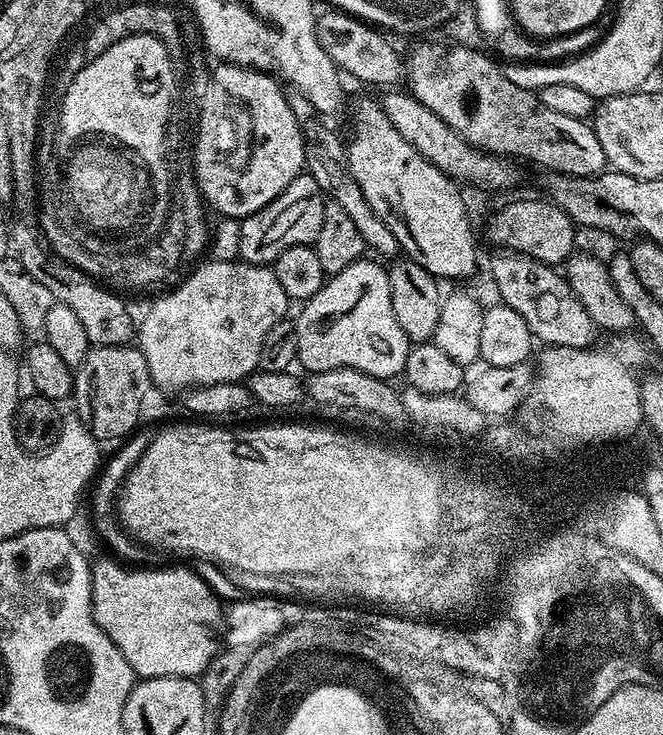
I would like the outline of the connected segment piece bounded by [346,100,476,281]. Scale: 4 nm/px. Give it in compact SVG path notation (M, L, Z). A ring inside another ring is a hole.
M372 100L357 102L356 109L352 112L352 137L347 137L346 149L348 152L348 169L350 174L354 174L354 182L358 182L358 186L362 186L362 194L366 194L366 202L370 202L374 214L378 214L378 218L382 218L382 222L386 222L386 226L390 226L394 238L398 238L403 255L407 259L418 262L418 266L422 266L430 275L439 278L441 281L464 280L467 276L475 274L476 236L472 233L472 224L468 221L468 208L464 205L464 196L459 192L461 189L458 187L457 181L451 180L445 172L438 170L438 166L434 166L426 158L422 158L422 154L418 154L418 150L414 150L414 146L410 146L410 142L406 142L406 138L402 138L402 134L398 134L398 130L394 130L394 122L390 122L390 118L386 118L383 107L377 101L376 104Z

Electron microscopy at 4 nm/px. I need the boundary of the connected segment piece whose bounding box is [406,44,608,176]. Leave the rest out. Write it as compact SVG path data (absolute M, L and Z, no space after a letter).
M420 44L415 50L416 53L406 60L407 87L412 96L418 98L418 102L438 114L438 118L450 125L467 144L501 158L521 156L532 164L541 164L548 172L565 172L571 176L599 176L605 171L607 156L595 136L593 125L578 118L569 118L567 114L554 114L554 110L546 110L539 95L533 89L514 86L514 82L506 78L503 67L491 55L474 48L441 47L440 44L435 47Z

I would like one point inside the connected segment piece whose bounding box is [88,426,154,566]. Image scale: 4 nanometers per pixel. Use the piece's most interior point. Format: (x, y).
(108, 481)

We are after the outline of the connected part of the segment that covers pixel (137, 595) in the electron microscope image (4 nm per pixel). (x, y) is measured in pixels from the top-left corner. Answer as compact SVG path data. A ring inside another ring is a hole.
M107 559L95 561L92 564L92 613L98 626L110 638L110 642L114 642L114 646L118 646L118 650L122 650L122 658L126 658L126 662L130 662L133 673L140 678L149 676L199 677L205 669L205 660L208 656L212 656L212 641L218 638L218 625L222 620L222 604L220 608L220 600L212 593L211 586L202 577L195 576L188 568L148 568L149 566L144 566L139 570L133 570L115 559Z

